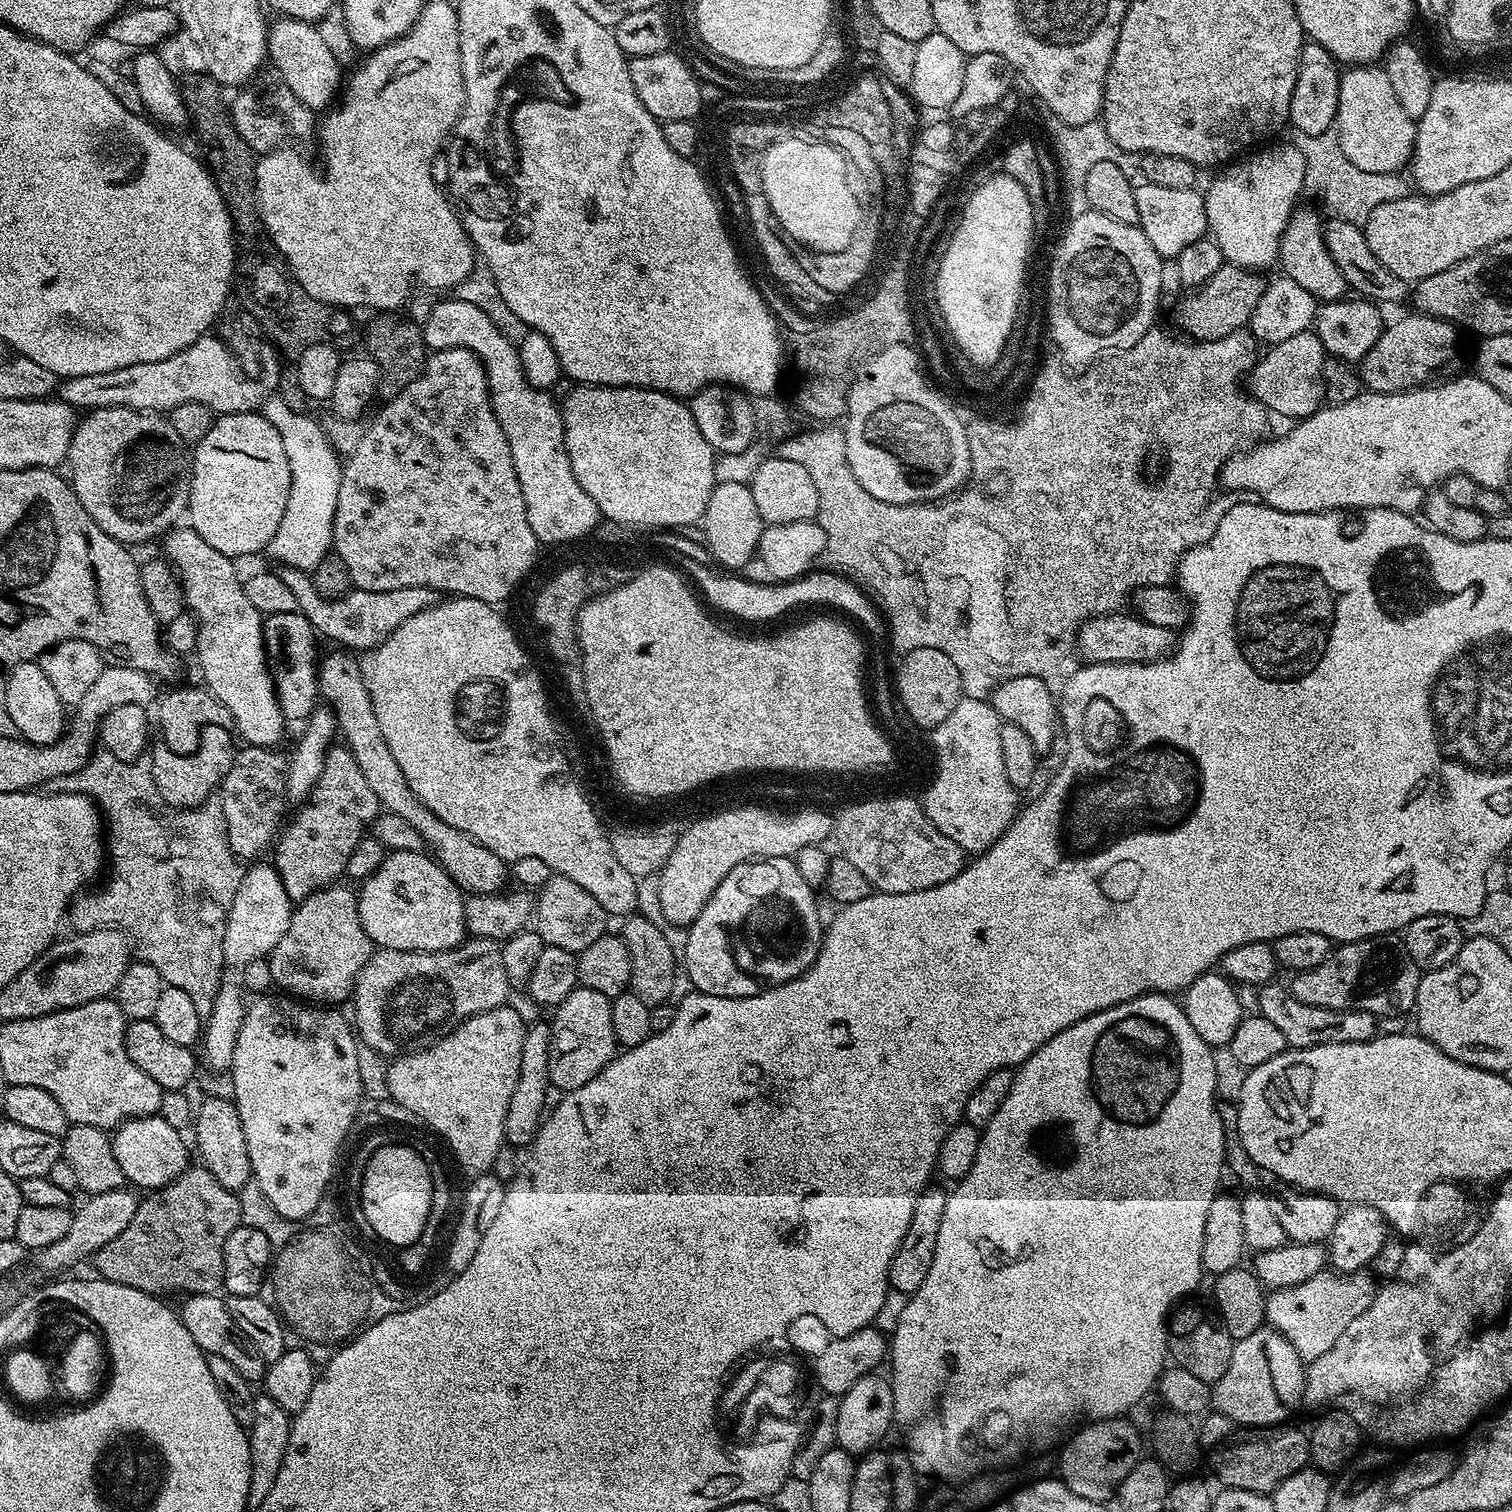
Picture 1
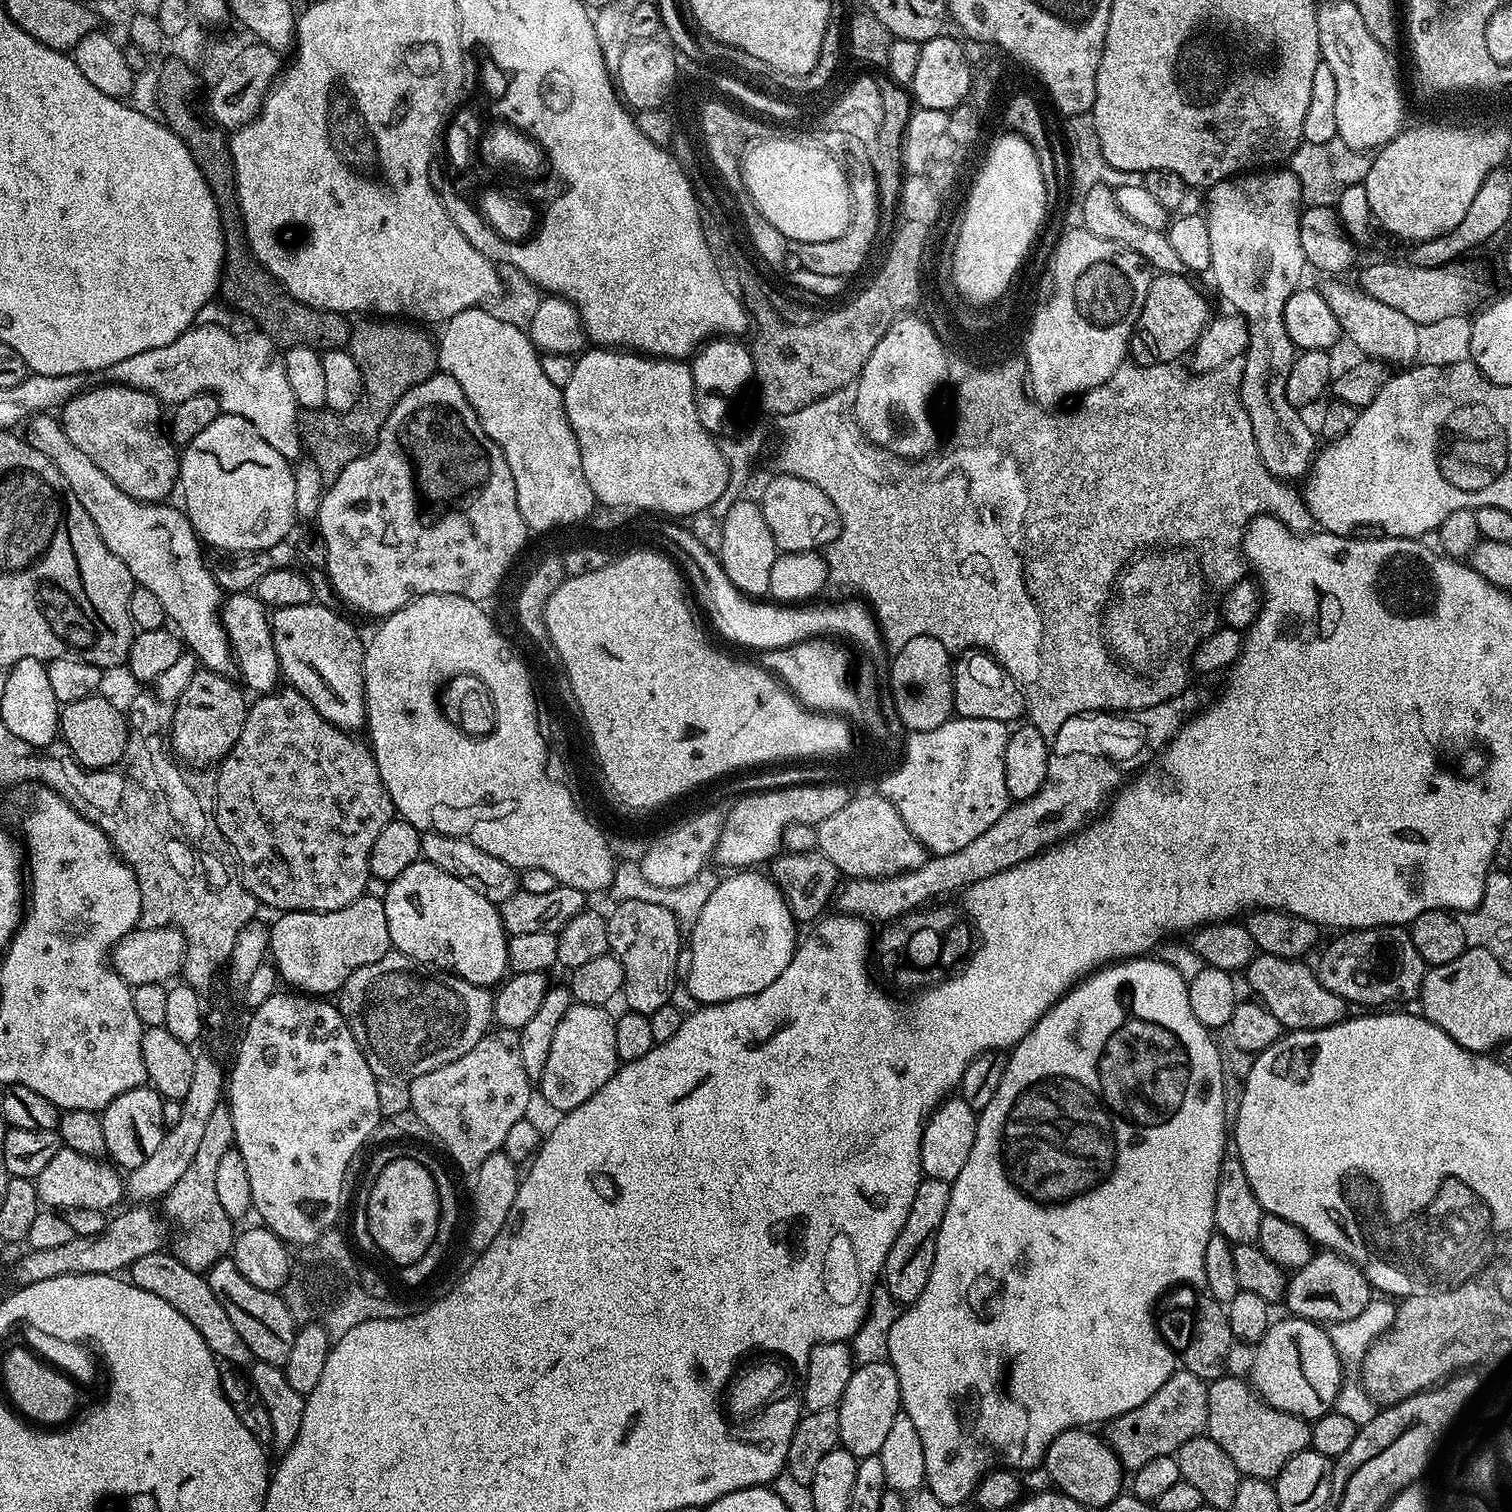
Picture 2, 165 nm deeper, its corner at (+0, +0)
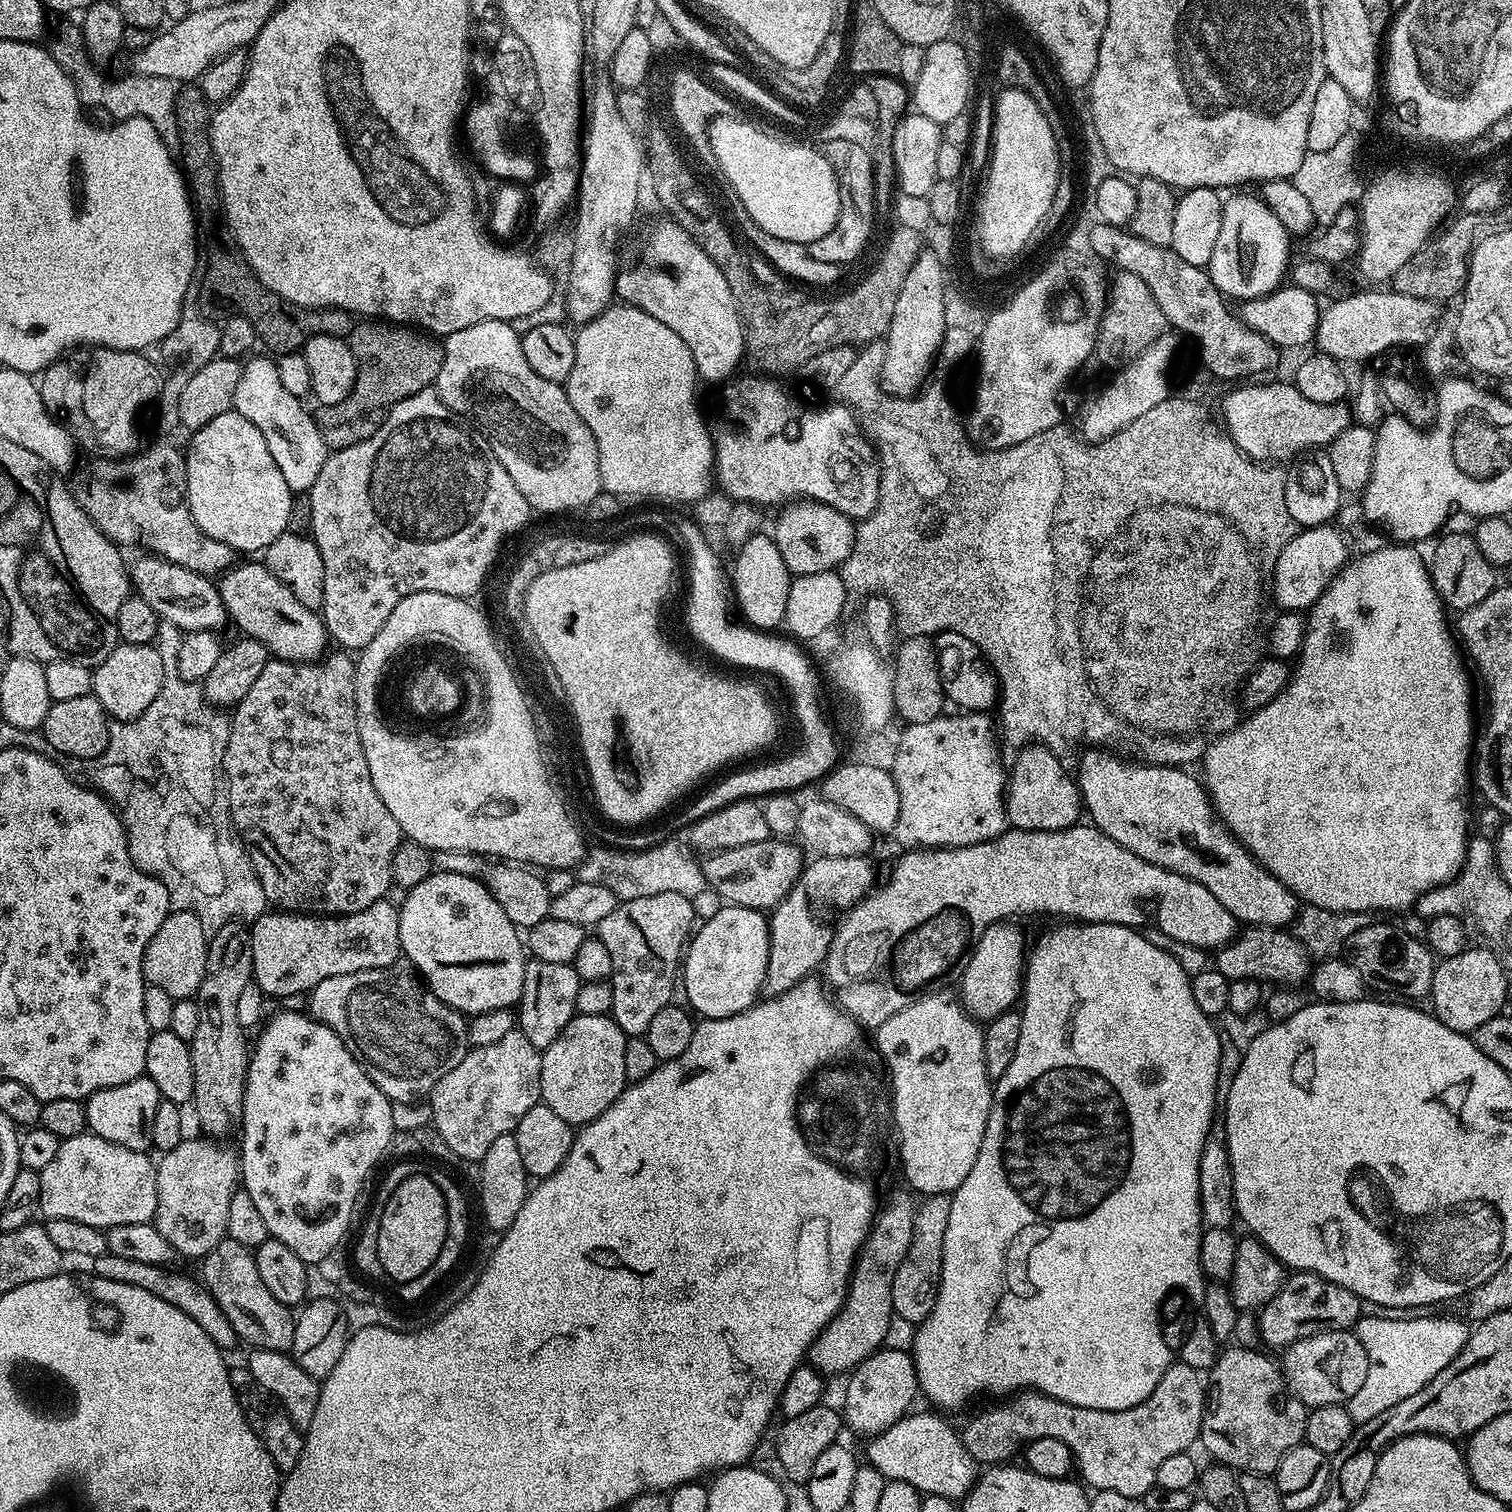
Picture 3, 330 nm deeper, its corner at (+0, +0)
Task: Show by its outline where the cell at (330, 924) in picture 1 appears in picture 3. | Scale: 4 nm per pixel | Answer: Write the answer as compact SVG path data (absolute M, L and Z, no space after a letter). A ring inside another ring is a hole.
M385 898L349 916L297 914L269 910L251 921L252 978L265 997L296 996L312 991L318 982L338 974L354 974L362 970L385 968L401 959L398 922L400 910ZM268 950L268 954L260 954Z

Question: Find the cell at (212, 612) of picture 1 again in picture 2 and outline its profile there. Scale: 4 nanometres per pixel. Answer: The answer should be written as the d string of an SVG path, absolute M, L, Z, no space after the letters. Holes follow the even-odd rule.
M36 415L27 421L27 428L28 444L46 454L46 458L58 466L58 474L66 478L66 486L70 486L74 498L82 502L82 510L90 514L110 554L118 554L118 558L126 562L133 581L139 587L150 590L150 594L155 594L158 602L162 602L162 610L166 610L171 627L178 633L187 651L207 671L231 673L234 668L232 647L220 621L222 590L216 581L215 571L204 561L205 549L187 515L179 507L171 508L171 503L143 504L118 490L118 486L114 486L114 482L110 482L110 478L94 466L93 460L84 451L78 450L70 438L66 438L64 428L55 415Z

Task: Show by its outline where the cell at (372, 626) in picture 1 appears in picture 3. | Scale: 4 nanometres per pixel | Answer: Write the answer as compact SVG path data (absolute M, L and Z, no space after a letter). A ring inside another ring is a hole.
M156 444L153 448L145 447L135 454L123 458L108 458L104 468L92 468L88 477L75 489L74 495L86 510L86 514L117 545L125 546L137 536L145 544L149 553L163 556L165 560L174 562L186 570L194 570L209 578L219 577L237 563L238 556L226 542L218 542L218 538L210 538L194 522L188 509L188 487L186 486L185 453L180 452L172 444Z

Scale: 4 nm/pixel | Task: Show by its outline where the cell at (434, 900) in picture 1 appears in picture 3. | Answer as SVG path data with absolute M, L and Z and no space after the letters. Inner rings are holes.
M436 870L424 881L407 889L405 896L408 897L398 904L400 950L439 1000L468 1018L519 1005L526 948L516 924L506 918L506 910L498 906L486 885L475 876Z

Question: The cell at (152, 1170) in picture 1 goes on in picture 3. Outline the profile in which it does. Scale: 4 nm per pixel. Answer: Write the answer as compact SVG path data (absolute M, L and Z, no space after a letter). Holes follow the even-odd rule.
M139 1076L136 1080L126 1082L122 1086L103 1088L83 1101L84 1119L87 1131L93 1132L98 1138L106 1138L106 1142L114 1142L118 1146L126 1146L126 1150L135 1152L148 1152L152 1148L152 1135L150 1126L154 1126L154 1110L158 1110L162 1097L158 1086L147 1076Z

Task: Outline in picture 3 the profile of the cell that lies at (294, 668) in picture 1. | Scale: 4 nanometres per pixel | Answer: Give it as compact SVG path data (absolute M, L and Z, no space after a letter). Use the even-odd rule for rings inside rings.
M144 554L141 560L131 561L130 584L135 595L146 598L165 624L172 624L181 633L220 630L230 617L220 597L220 589L209 577L186 570L163 556Z

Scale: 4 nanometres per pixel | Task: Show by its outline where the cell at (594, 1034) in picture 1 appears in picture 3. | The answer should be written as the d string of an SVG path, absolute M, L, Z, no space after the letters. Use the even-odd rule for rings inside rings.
M575 1015L572 1021L550 1042L550 1046L543 1049L540 1061L542 1062L542 1082L540 1083L540 1098L544 1105L558 1118L562 1118L573 1126L589 1124L594 1118L602 1114L622 1095L628 1079L626 1078L626 1042L629 1037L624 1035L622 1029L612 1020L611 1015L606 1016L582 1016Z

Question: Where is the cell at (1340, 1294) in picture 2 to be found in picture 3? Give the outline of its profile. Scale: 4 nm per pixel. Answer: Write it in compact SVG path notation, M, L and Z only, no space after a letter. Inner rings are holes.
M1293 1271L1273 1300L1259 1309L1261 1341L1272 1348L1283 1350L1294 1341L1310 1338L1319 1332L1342 1332L1351 1329L1362 1315L1360 1304L1361 1297L1338 1286L1333 1280L1327 1280L1313 1272Z

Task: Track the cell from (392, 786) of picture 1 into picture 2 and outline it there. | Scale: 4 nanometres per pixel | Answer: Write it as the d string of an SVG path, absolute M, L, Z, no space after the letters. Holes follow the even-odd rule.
M313 602L306 606L286 606L285 608L278 608L271 613L272 641L274 642L274 654L278 658L280 675L291 687L297 688L298 691L312 703L314 710L318 710L318 714L322 714L322 718L326 718L326 722L330 722L334 726L345 730L363 729L368 719L368 711L366 710L366 702L364 701L364 650L366 644L363 639L360 641L360 636L356 633L355 626L352 625L346 617L339 616L334 609L328 607L332 606L324 602Z

